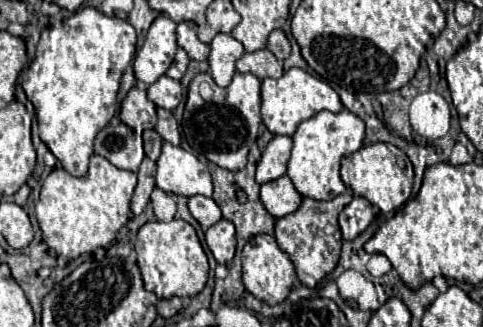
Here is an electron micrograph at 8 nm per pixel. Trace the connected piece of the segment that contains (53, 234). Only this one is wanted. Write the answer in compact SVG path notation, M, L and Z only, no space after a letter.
M93 155L85 177L73 177L63 167L55 167L41 187L39 203L35 205L36 218L43 231L45 243L67 259L77 259L95 249L107 249L119 229L131 219L129 201L137 185L137 175L117 169L105 157Z

